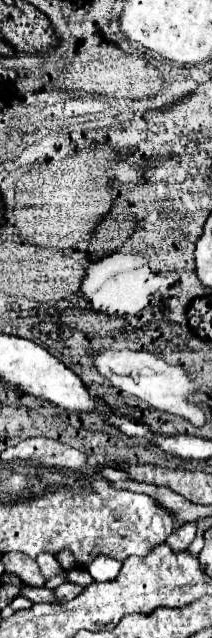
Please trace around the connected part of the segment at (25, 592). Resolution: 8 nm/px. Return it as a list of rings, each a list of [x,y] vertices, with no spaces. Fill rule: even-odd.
[[[25,586],[21,588],[21,596],[33,600],[33,602],[59,602],[55,592],[49,590],[49,588],[31,588],[31,586]]]

